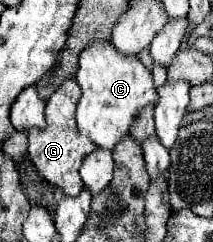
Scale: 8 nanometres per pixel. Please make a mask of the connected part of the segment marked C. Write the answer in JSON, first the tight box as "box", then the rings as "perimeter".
{"box":[75,41,157,151],"perimeter":[[[93,41],[93,45],[87,45],[81,51],[75,79],[83,91],[77,103],[79,133],[109,151],[129,133],[129,125],[139,109],[157,101],[153,73],[141,63],[139,57],[125,57],[123,53],[117,53],[111,41]]]}

